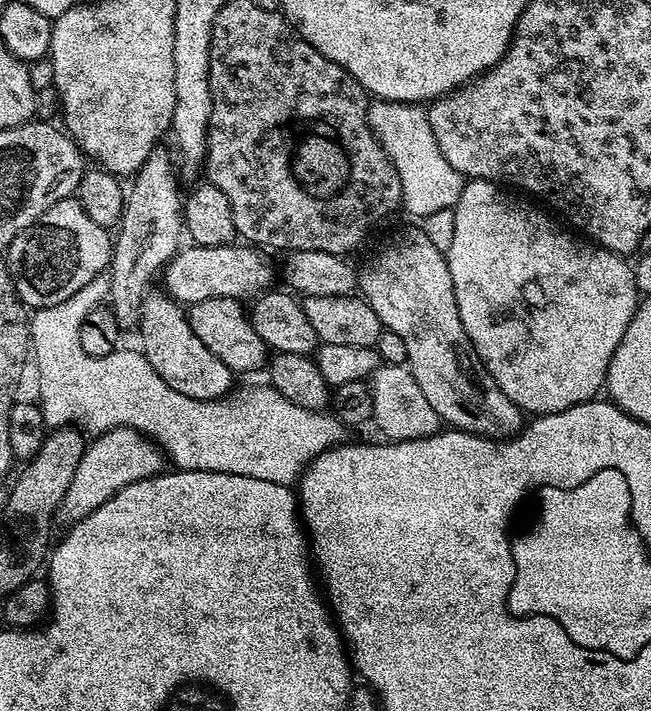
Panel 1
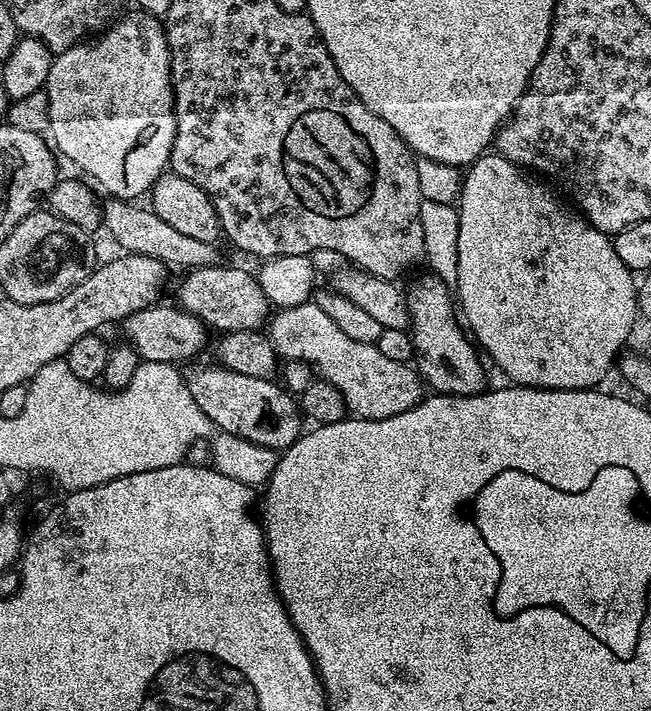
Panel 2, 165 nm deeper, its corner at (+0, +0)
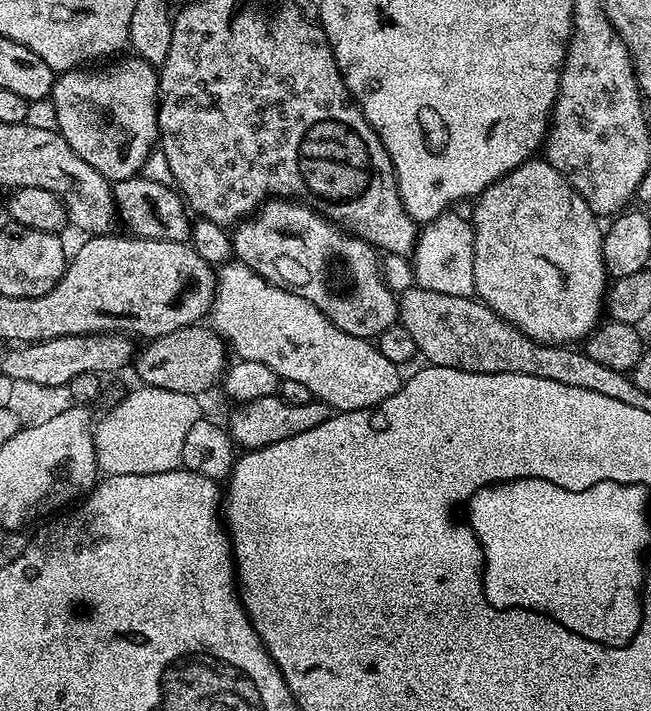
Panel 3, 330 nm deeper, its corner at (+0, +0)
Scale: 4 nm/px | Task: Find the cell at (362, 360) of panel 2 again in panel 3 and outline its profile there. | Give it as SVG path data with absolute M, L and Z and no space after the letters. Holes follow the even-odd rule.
M239 262L219 265L210 327L223 338L225 345L239 359L262 362L270 366L270 370L274 370L274 374L278 374L281 380L302 382L302 386L310 390L313 398L336 412L374 408L386 402L386 398L399 390L402 383L401 369L390 362L390 358L385 358L372 340L363 340L346 334L346 330L338 330L338 326L334 326L330 318L318 310L318 306L306 302L306 298L290 290L279 288L277 284L269 284L258 273L251 272L245 264Z

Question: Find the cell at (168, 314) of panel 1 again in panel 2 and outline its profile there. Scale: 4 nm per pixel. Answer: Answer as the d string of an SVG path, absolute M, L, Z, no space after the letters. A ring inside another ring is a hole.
M219 366L211 367L196 368L192 373L187 373L186 383L190 398L198 402L202 414L206 414L206 418L210 418L219 431L277 450L289 448L302 435L302 413L297 397L275 379L250 378L250 374L238 374Z

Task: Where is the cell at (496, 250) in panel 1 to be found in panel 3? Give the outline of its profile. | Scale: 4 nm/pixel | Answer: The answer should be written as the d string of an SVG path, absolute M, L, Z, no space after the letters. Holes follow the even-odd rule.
M533 158L525 160L523 164L510 170L510 174L498 178L498 182L494 182L482 195L475 197L474 204L476 204L476 209L470 212L474 230L474 286L476 296L482 303L490 310L494 310L494 314L498 314L506 322L513 324L523 336L527 336L528 339L538 344L572 346L591 336L602 320L602 305L610 277L604 268L604 237L601 221L596 213L590 210L588 203L576 193L574 186L570 186L570 182L558 170L554 170L554 166L550 166L546 158Z

